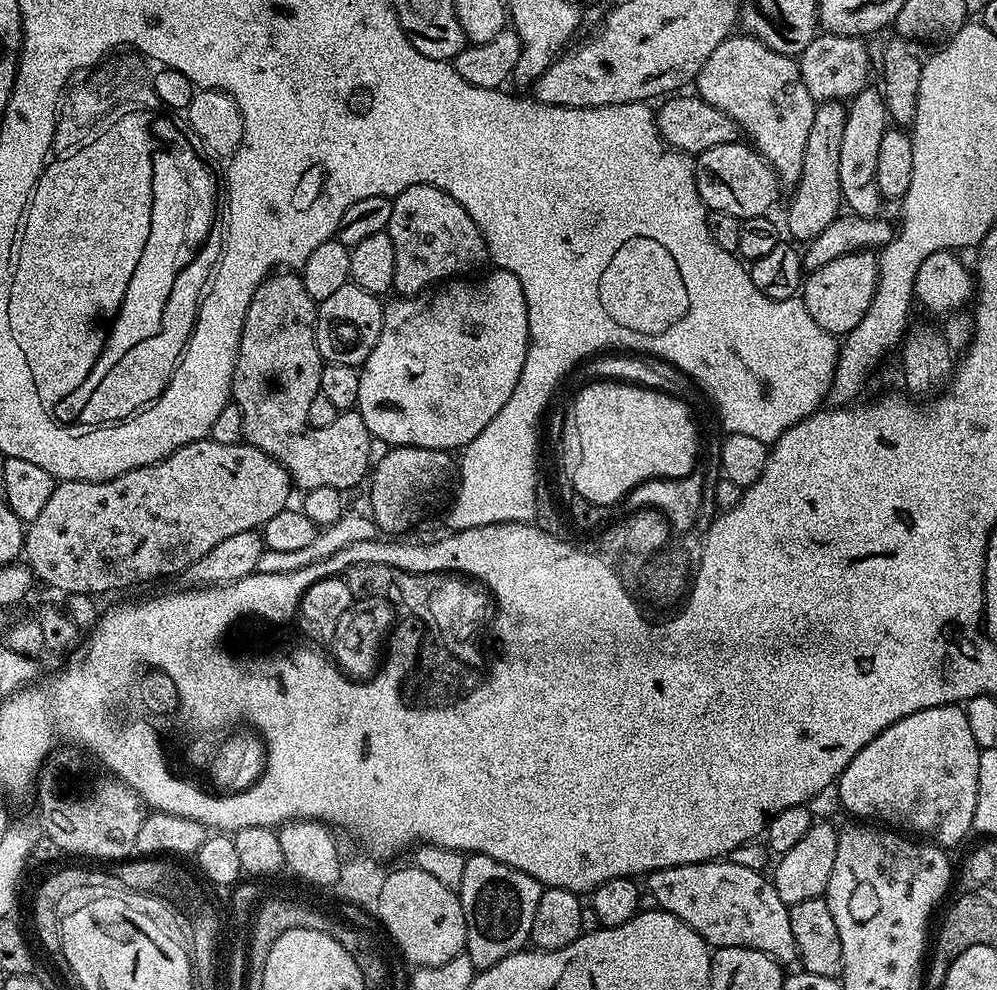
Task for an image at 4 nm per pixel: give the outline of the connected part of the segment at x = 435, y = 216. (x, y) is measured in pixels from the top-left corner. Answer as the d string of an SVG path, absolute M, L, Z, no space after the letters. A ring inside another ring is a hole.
M429 184L410 186L398 195L391 197L392 209L388 223L388 237L394 242L394 282L392 288L400 296L416 296L419 292L429 291L433 286L449 278L460 278L475 264L485 263L486 245L478 226L466 214L466 210L450 194Z

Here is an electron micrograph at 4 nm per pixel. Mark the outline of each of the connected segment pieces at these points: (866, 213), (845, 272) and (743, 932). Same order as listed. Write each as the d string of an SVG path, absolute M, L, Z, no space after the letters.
M874 84L865 85L858 95L852 97L846 110L846 127L843 130L841 157L839 158L839 186L841 199L847 209L856 216L874 218L881 215L884 199L878 190L876 174L879 143L889 125L885 110L884 94Z
M860 251L836 257L820 269L807 273L802 285L802 299L810 318L818 322L822 331L843 338L858 326L858 322L862 322L874 298L879 265L879 259L871 251Z
M732 858L707 860L704 864L687 864L676 869L678 876L678 906L675 914L686 926L694 929L713 949L753 948L773 956L781 966L797 959L794 933L790 930L789 904L778 898L778 890L767 875L755 872L744 864L735 864Z

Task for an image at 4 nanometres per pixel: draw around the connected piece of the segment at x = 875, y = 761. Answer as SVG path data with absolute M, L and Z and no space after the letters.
M943 704L937 708L918 710L882 730L882 734L878 734L865 748L858 750L858 754L854 754L850 766L846 766L838 781L840 807L845 813L853 812L856 815L853 817L856 818L881 816L885 825L931 838L941 848L952 850L952 847L962 843L964 835L968 831L971 833L974 828L981 751L971 733L970 722L967 721L963 707Z

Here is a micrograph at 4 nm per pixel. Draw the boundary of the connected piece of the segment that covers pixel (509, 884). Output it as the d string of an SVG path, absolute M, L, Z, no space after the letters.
M479 854L465 859L458 895L462 902L462 914L466 914L464 947L476 969L494 966L529 943L534 910L538 908L541 891L542 885L538 881L530 878L530 874L522 874L522 870L514 870L514 866L506 866Z

